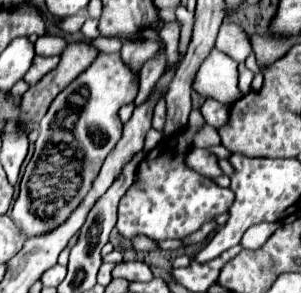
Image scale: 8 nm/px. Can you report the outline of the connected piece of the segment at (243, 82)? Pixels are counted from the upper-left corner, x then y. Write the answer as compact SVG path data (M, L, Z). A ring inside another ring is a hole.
M245 63L238 64L238 88L240 88L240 94L244 96L244 94L248 94L252 88L250 88L250 84L252 84L252 78L254 78L254 74L246 68Z

